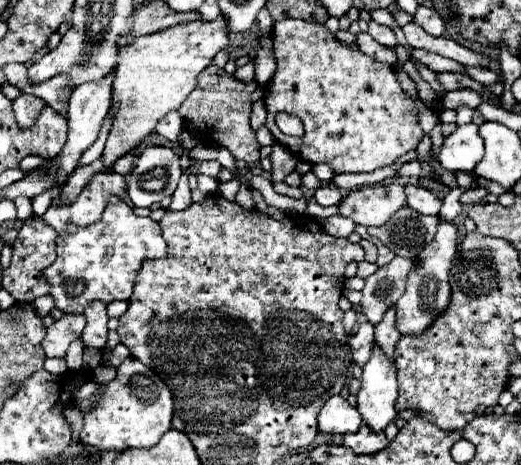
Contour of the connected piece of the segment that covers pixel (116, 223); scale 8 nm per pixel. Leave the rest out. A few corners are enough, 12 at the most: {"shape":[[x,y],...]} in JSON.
{"shape":[[111,196],[97,224],[57,238],[55,308],[83,314],[133,294],[165,256],[159,224]]}

